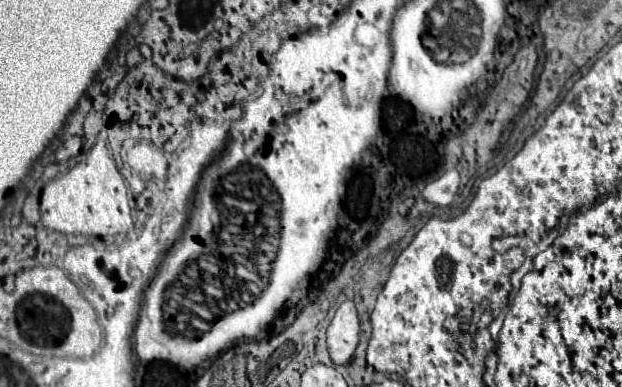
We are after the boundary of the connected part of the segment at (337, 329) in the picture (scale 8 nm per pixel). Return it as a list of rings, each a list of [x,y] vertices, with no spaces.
[[[346,299],[340,303],[328,331],[328,351],[334,363],[348,363],[356,345],[358,345],[358,317],[356,317],[356,307],[352,299]]]

